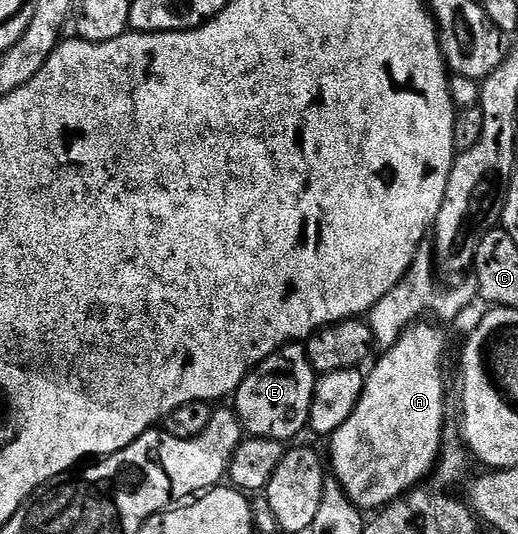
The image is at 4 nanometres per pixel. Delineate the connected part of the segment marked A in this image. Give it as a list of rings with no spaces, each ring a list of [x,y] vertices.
[[[433,323],[410,325],[390,349],[380,354],[377,366],[368,370],[359,407],[351,411],[351,419],[347,419],[347,423],[343,423],[328,442],[327,461],[332,476],[362,511],[384,509],[398,497],[404,497],[409,490],[418,488],[424,482],[421,480],[425,476],[426,480],[434,472],[443,448],[441,432],[445,429],[445,373],[441,370],[445,337],[436,328],[440,329]]]

